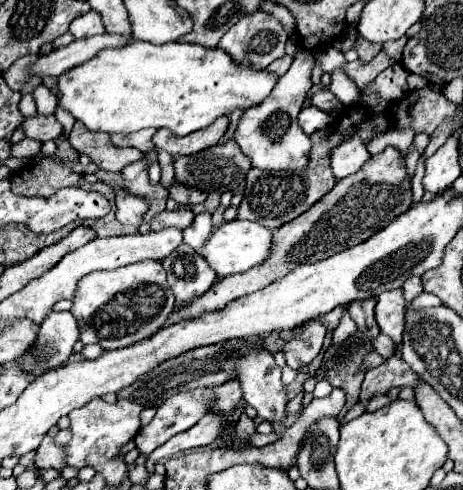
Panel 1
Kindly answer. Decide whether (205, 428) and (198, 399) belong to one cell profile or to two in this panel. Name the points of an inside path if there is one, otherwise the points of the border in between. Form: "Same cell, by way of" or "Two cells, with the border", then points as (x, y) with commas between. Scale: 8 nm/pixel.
Two cells, with the border (155, 449), (161, 447), (174, 435), (179, 435), (184, 431), (188, 431), (190, 427), (196, 426), (196, 423), (209, 412)

